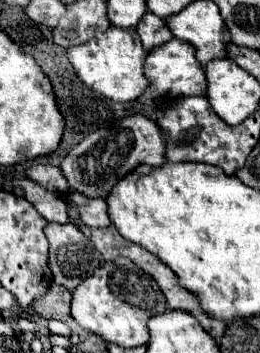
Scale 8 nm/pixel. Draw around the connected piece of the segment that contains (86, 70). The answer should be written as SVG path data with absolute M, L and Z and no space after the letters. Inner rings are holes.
M110 26L108 32L100 32L94 36L94 40L88 40L82 46L68 48L68 60L76 70L76 76L92 90L100 92L102 96L114 100L114 102L130 102L144 92L148 86L146 76L144 76L144 60L146 60L146 50L138 42L136 30L134 28L116 28Z

